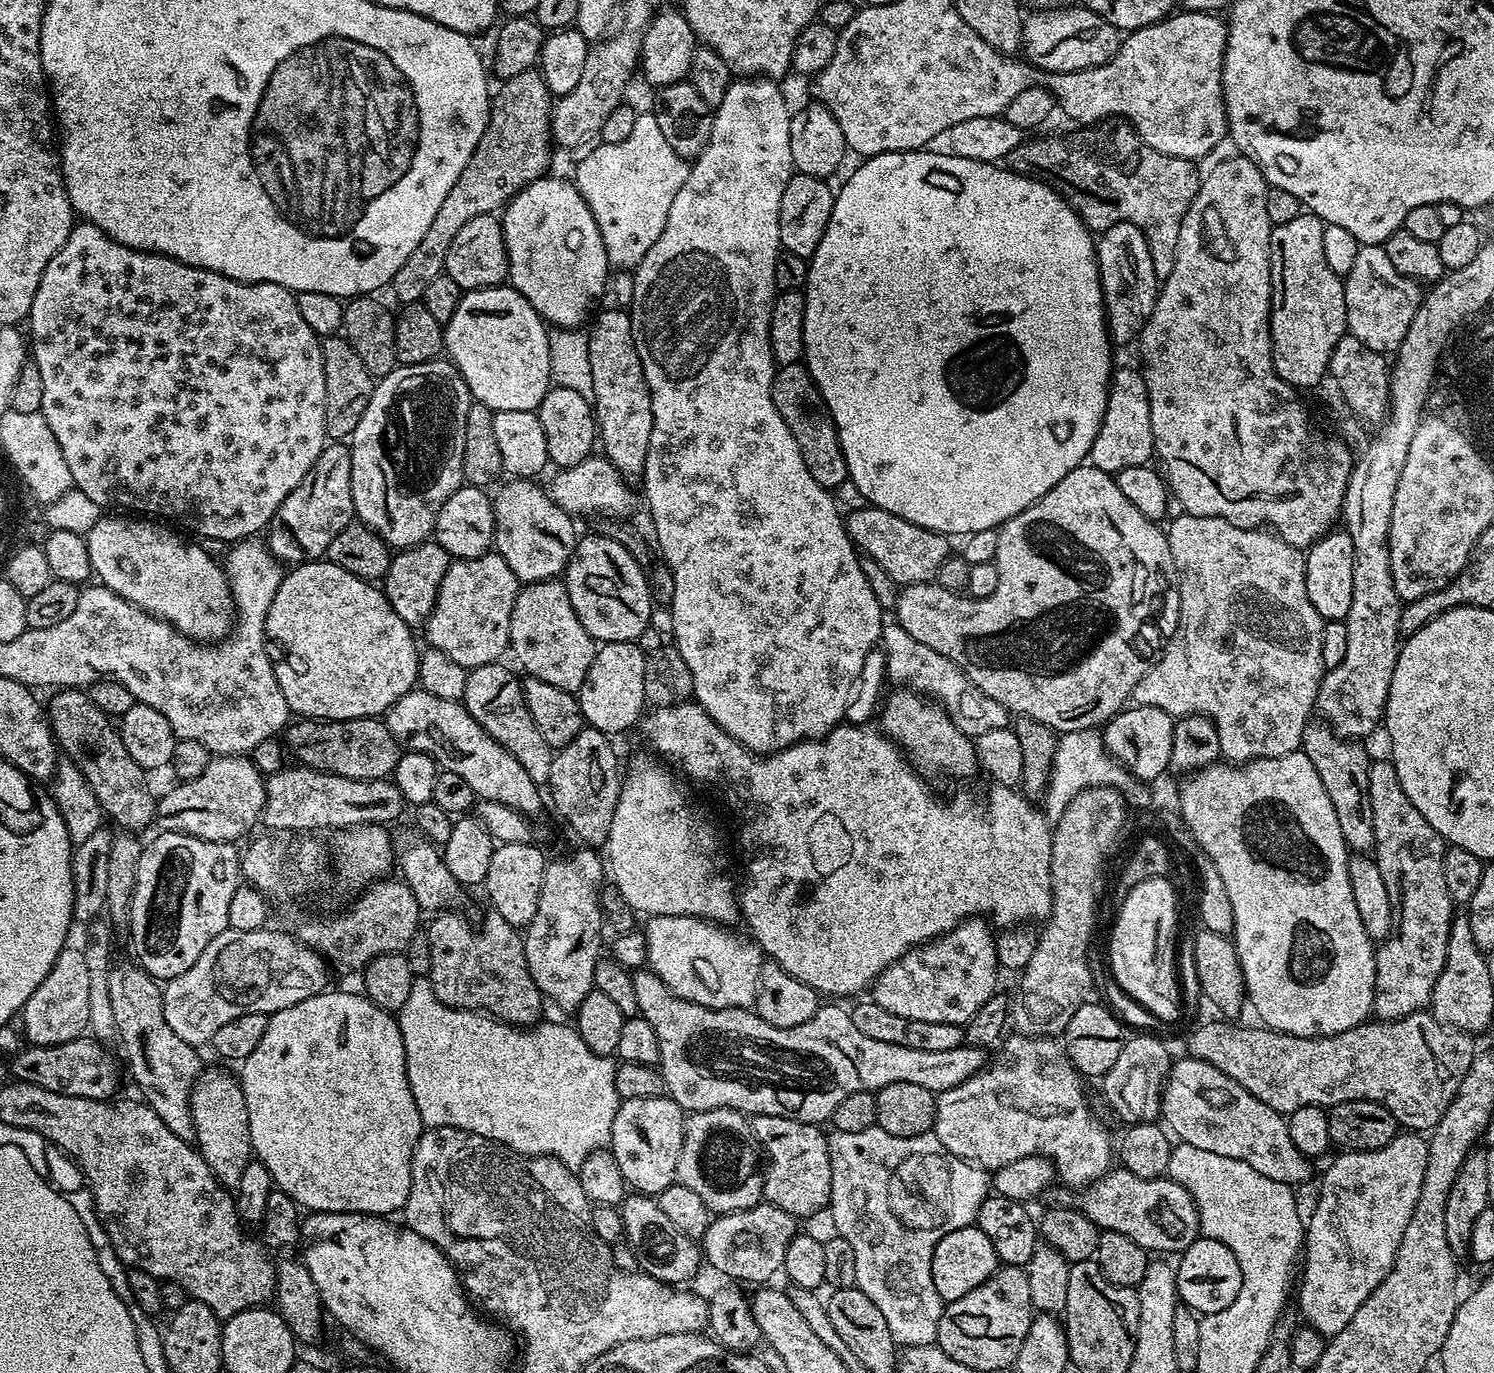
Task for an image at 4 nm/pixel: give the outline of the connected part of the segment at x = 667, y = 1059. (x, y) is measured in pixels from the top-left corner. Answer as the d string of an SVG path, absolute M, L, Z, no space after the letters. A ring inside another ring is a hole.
M651 970L633 971L632 981L634 982L634 994L638 997L638 1013L646 1018L646 1022L650 1022L650 1026L654 1026L654 1035L658 1037L658 1050L660 1051L658 1067L660 1073L664 1075L664 1087L667 1095L671 1096L674 1102L678 1102L678 1106L684 1109L685 1113L732 1108L735 1112L743 1112L752 1116L781 1116L782 1118L797 1120L803 1124L820 1126L823 1125L823 1120L825 1123L831 1117L832 1111L838 1106L838 1102L842 1102L842 1098L846 1098L850 1094L858 1094L859 1092L875 1094L894 1082L914 1082L915 1085L922 1086L923 1089L939 1094L970 1079L981 1069L987 1067L988 1064L988 1058L986 1058L988 1054L985 1049L970 1047L965 1044L955 1047L954 1050L936 1051L910 1050L910 1046L893 1046L890 1042L877 1042L875 1038L862 1034L862 1030L858 1030L858 1026L854 1026L851 1011L847 1007L839 1008L836 1005L839 1003L836 1002L828 1002L817 1008L809 1020L798 1026L779 1028L778 1026L770 1026L770 1022L766 1022L761 1016L757 1016L755 1011L747 1008L707 1008L706 1006L698 1006L694 1002L674 994L668 989L666 982L662 982L662 978L658 978L656 973Z

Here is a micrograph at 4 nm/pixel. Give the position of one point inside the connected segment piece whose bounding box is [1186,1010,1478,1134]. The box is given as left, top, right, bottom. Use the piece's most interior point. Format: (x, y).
(1413, 1065)

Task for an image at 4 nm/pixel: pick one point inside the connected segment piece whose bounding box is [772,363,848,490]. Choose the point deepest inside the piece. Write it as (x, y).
(796, 396)

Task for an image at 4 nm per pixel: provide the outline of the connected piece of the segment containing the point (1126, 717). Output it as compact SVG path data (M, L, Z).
M1145 704L1128 706L1103 725L1104 745L1120 767L1127 769L1140 781L1154 782L1163 772L1169 771L1168 763L1174 738L1173 723L1174 717L1166 714L1166 710L1158 710Z

